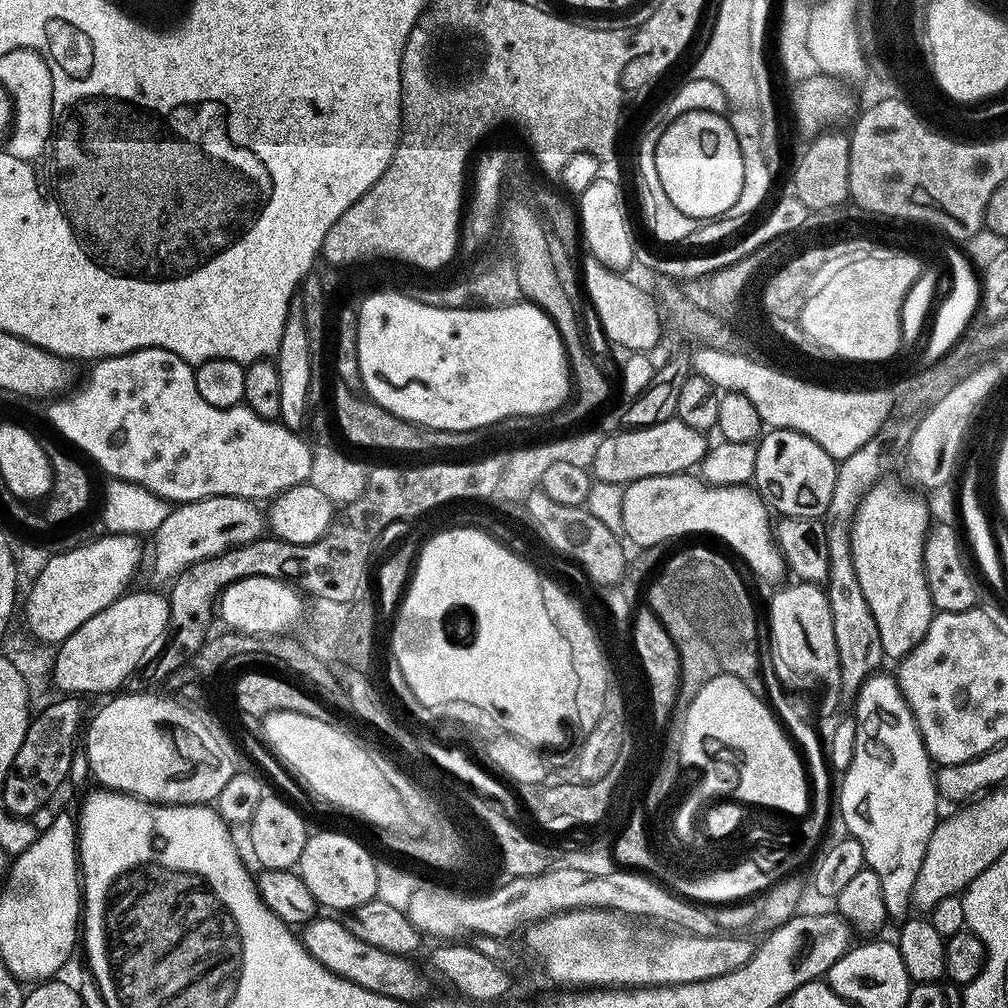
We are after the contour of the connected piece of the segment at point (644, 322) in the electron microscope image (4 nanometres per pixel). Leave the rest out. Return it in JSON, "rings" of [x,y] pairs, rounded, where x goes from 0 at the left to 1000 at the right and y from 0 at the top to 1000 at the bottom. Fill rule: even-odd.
{"rings":[[[588,254],[581,255],[577,264],[579,286],[587,300],[591,313],[600,333],[609,341],[621,346],[621,349],[643,351],[649,346],[659,323],[655,306],[646,289],[639,289],[614,269],[601,266]]]}

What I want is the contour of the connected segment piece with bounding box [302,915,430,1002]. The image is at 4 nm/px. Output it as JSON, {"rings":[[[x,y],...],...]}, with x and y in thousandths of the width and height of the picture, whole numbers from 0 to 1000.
{"rings":[[[319,909],[311,911],[307,917],[301,918],[300,932],[303,942],[315,954],[319,954],[323,962],[371,986],[379,986],[392,992],[417,994],[426,987],[425,972],[413,961],[412,951],[375,942],[367,938],[367,935],[359,935],[359,931],[349,926],[340,912],[328,913],[325,909]]]}

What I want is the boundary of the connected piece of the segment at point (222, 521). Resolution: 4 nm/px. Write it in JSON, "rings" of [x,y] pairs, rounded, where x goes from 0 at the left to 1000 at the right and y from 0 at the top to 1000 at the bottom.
{"rings":[[[209,492],[193,496],[188,500],[177,500],[170,505],[165,514],[153,530],[155,541],[151,544],[151,571],[157,578],[166,580],[174,576],[187,564],[191,563],[196,558],[207,556],[213,552],[224,550],[230,544],[238,544],[241,540],[247,540],[259,535],[264,528],[264,512],[259,501],[252,496],[242,496],[239,492]]]}

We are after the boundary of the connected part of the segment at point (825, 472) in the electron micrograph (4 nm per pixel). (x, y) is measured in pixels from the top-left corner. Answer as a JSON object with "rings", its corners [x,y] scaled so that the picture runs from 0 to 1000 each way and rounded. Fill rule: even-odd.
{"rings":[[[762,425],[750,440],[748,484],[767,509],[788,516],[813,516],[827,494],[831,457],[815,446],[807,435],[792,427]]]}

